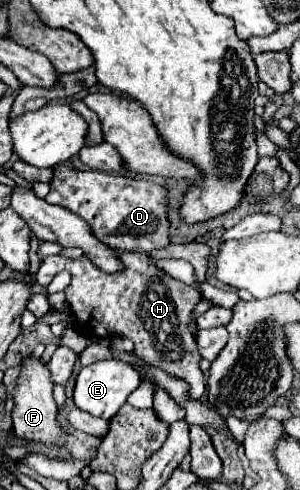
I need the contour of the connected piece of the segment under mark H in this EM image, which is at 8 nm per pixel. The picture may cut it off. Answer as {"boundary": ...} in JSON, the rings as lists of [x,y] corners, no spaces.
{"boundary":[[[169,244],[167,248],[155,250],[151,254],[139,252],[117,252],[125,262],[123,274],[105,274],[93,266],[87,258],[61,258],[47,256],[35,276],[35,282],[47,286],[53,276],[61,270],[71,272],[71,284],[65,288],[67,302],[79,324],[87,326],[95,318],[95,332],[99,338],[107,336],[127,336],[135,342],[135,354],[149,366],[161,368],[165,374],[181,378],[191,384],[189,398],[199,400],[205,392],[203,372],[199,368],[199,352],[195,338],[189,332],[189,318],[195,304],[201,300],[201,292],[193,286],[173,280],[155,266],[159,258],[185,258],[193,264],[199,282],[205,282],[207,258],[211,254],[205,244]]]}

